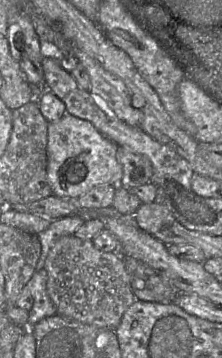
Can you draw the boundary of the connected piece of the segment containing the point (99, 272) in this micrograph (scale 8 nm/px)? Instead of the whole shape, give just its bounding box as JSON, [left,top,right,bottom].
[44,235,136,331]

